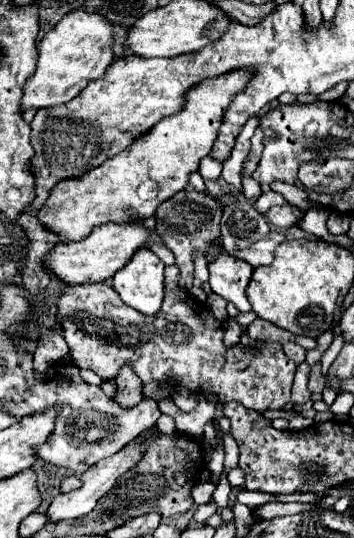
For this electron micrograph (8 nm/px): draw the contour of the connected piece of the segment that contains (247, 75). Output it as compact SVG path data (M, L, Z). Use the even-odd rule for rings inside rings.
M232 69L220 77L196 83L186 93L182 113L158 121L150 133L140 135L128 149L88 171L84 177L60 181L40 209L38 219L64 241L80 241L102 223L128 223L132 219L152 217L162 201L188 185L190 175L198 171L200 161L210 155L232 97L240 93L252 77L254 71Z

